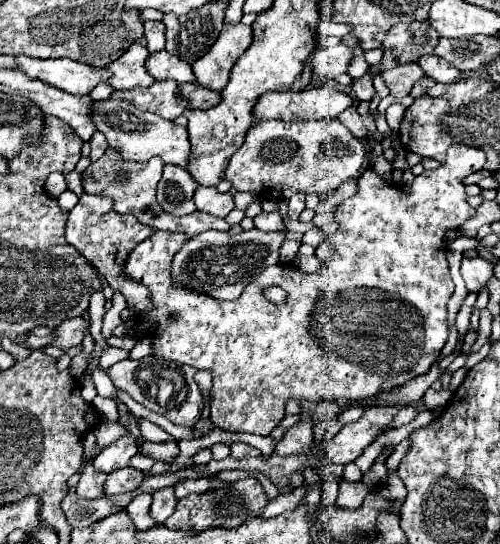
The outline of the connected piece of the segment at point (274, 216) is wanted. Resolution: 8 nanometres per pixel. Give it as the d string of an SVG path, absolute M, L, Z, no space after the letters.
M262 211L258 217L254 217L254 225L256 225L256 229L262 229L262 231L284 231L286 229L278 211L274 211L274 213Z

